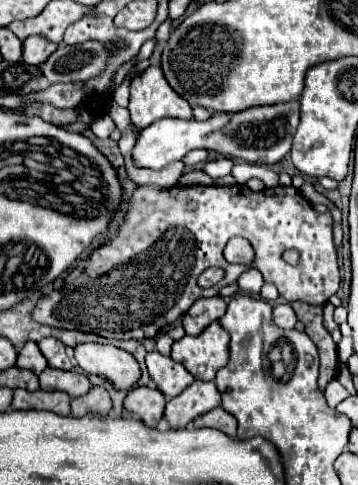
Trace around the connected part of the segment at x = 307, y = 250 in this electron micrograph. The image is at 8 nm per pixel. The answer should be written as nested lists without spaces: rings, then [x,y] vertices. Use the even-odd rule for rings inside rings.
[[[157,185],[137,187],[131,197],[131,207],[125,221],[119,225],[119,235],[109,239],[103,247],[93,251],[93,255],[81,261],[65,279],[65,287],[55,291],[49,297],[43,297],[35,311],[33,319],[59,327],[59,329],[81,329],[93,331],[103,337],[113,339],[147,339],[157,335],[165,325],[171,325],[179,319],[195,299],[219,295],[219,289],[237,281],[245,271],[245,265],[233,265],[223,257],[223,249],[231,237],[247,239],[255,249],[253,267],[257,267],[267,283],[273,283],[279,289],[279,295],[285,301],[303,301],[309,305],[325,305],[327,299],[339,289],[339,265],[337,265],[337,247],[333,241],[333,219],[331,213],[317,213],[311,203],[299,195],[295,187],[271,187],[263,191],[251,191],[247,185],[231,187],[171,187],[163,189]],[[285,249],[299,251],[299,263],[293,267],[283,261],[281,253]],[[221,267],[227,271],[225,279],[209,289],[197,285],[197,277],[209,269]]]

